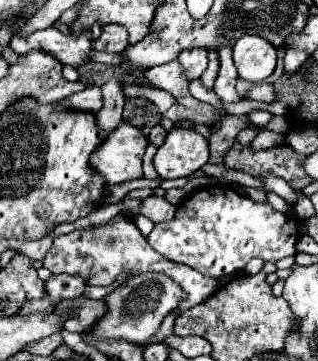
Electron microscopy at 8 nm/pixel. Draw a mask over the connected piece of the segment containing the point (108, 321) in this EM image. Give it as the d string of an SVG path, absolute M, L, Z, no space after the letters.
M143 273L129 277L115 291L103 297L103 303L107 307L105 315L99 317L99 321L95 321L95 325L81 335L81 339L85 345L95 345L95 341L111 341L111 339L125 339L135 345L145 345L157 333L161 321L183 297L185 293L165 275Z

